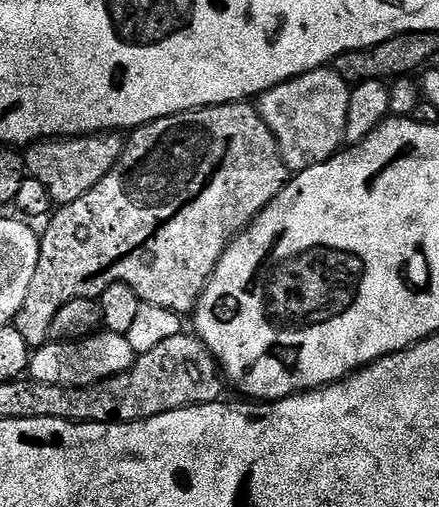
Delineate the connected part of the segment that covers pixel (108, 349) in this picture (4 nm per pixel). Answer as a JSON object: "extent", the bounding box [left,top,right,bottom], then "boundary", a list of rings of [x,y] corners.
{"extent":[28,330,135,388],"boundary":[[[98,330],[91,336],[83,337],[82,340],[42,344],[32,353],[28,375],[51,386],[86,388],[112,376],[118,376],[120,372],[126,372],[132,366],[134,359],[135,353],[127,336]]]}

